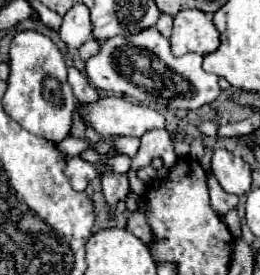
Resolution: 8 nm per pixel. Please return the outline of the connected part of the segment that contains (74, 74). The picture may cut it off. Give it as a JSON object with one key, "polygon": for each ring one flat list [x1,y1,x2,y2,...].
{"polygon":[[74,67,68,69,68,81,70,81,72,89,74,89,74,97,76,97,80,103,90,105,90,103,94,103,94,101,100,99,98,89,96,89,94,85,90,85,88,79,86,79,78,69,74,69]]}

